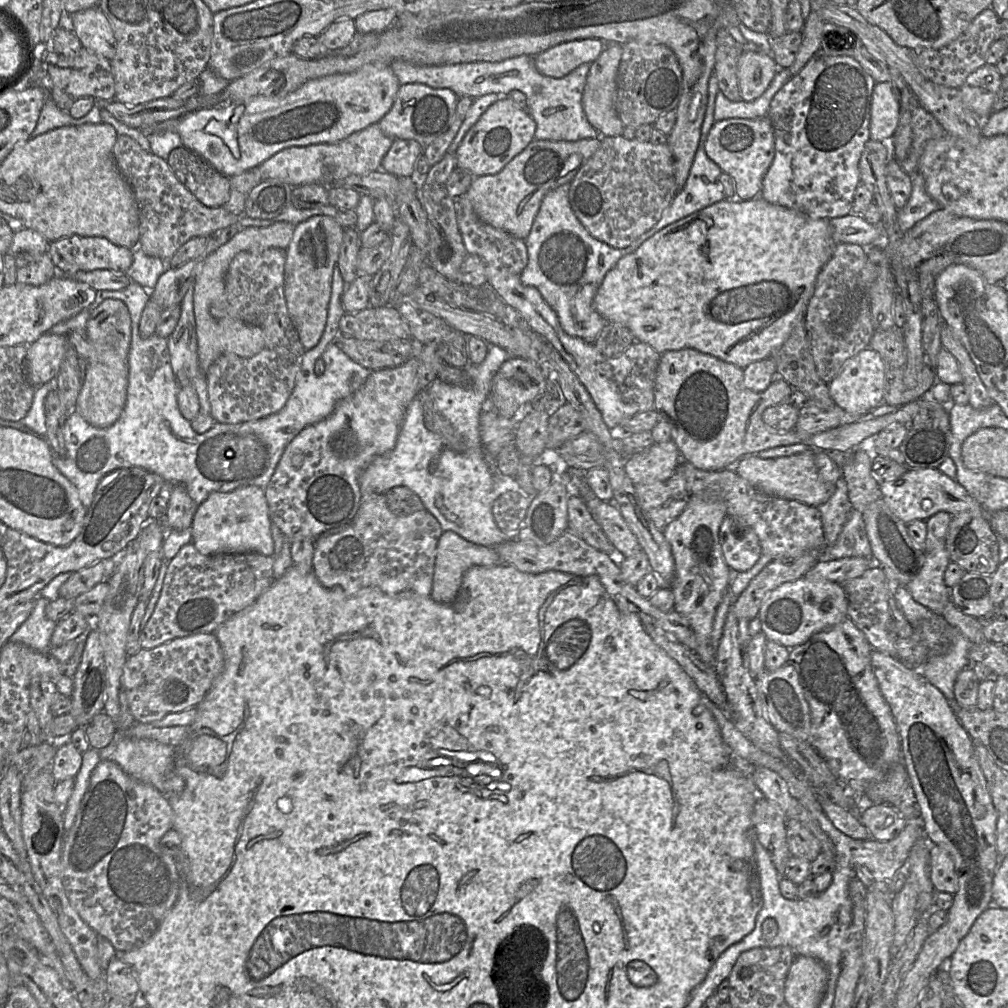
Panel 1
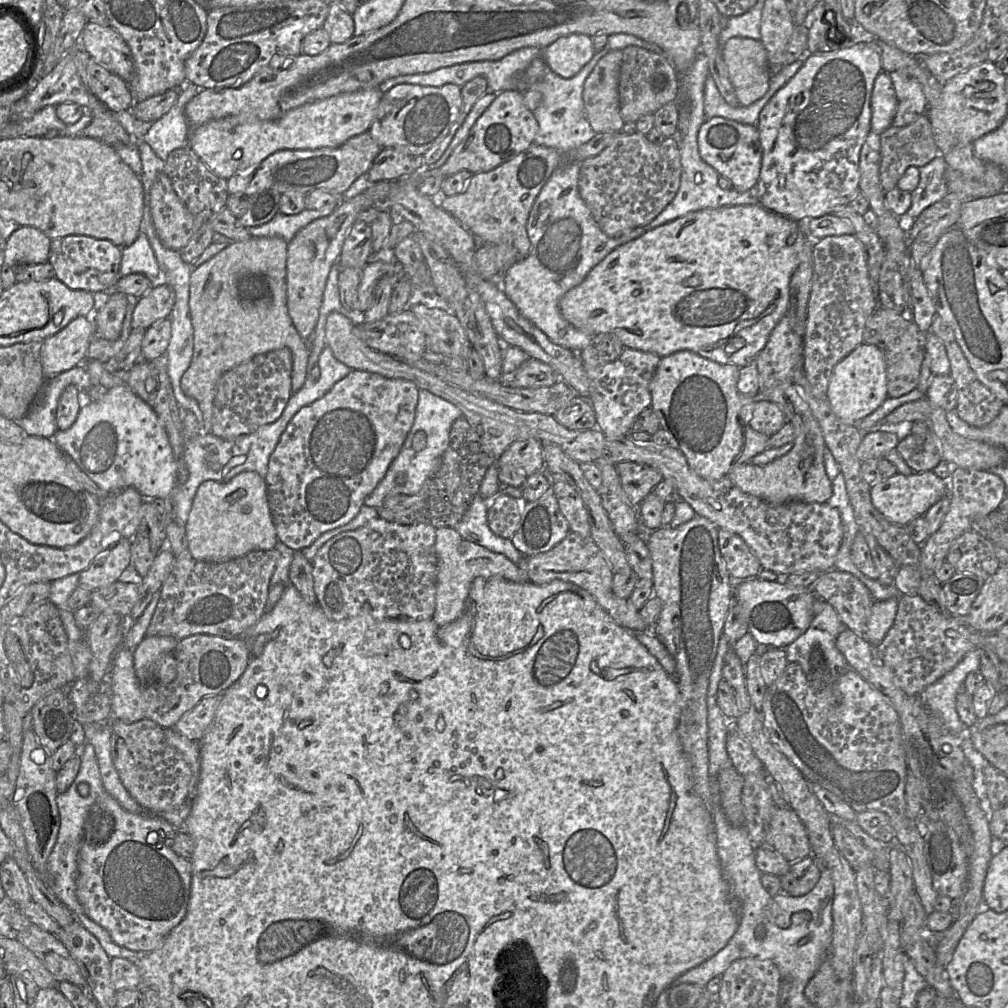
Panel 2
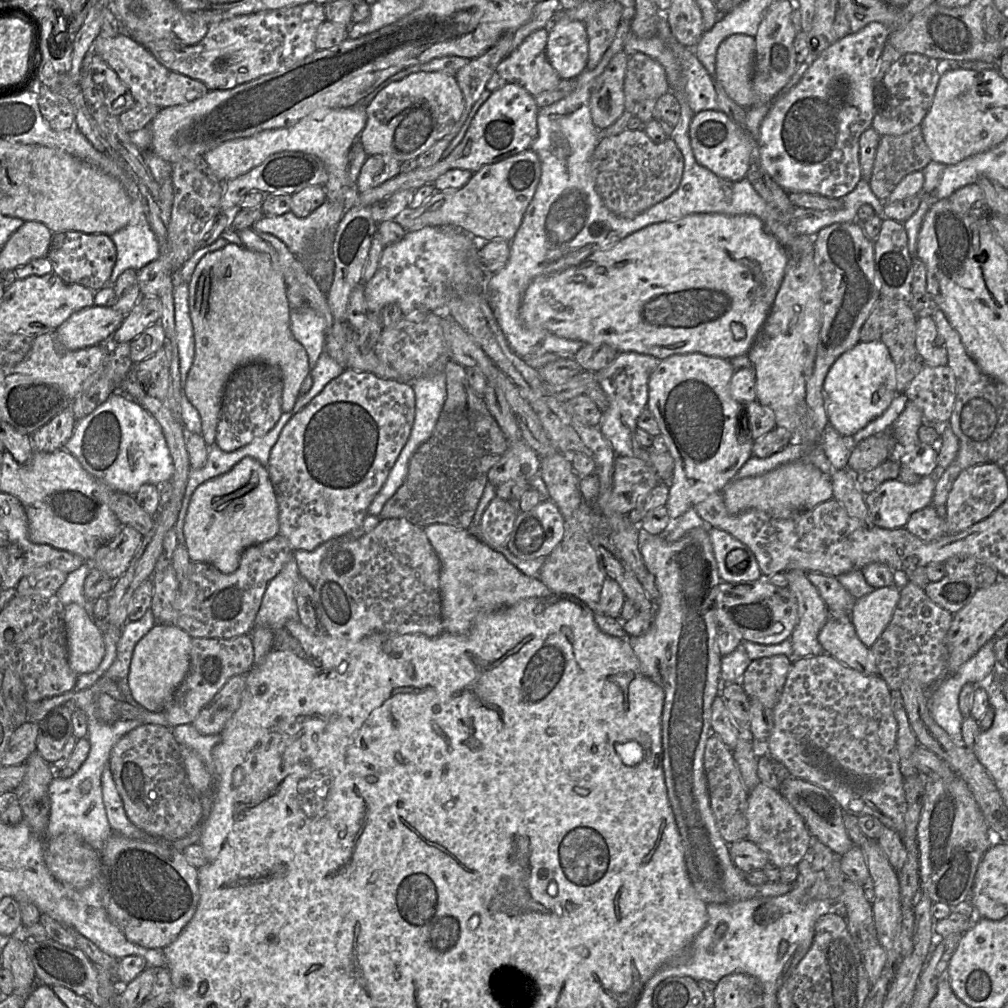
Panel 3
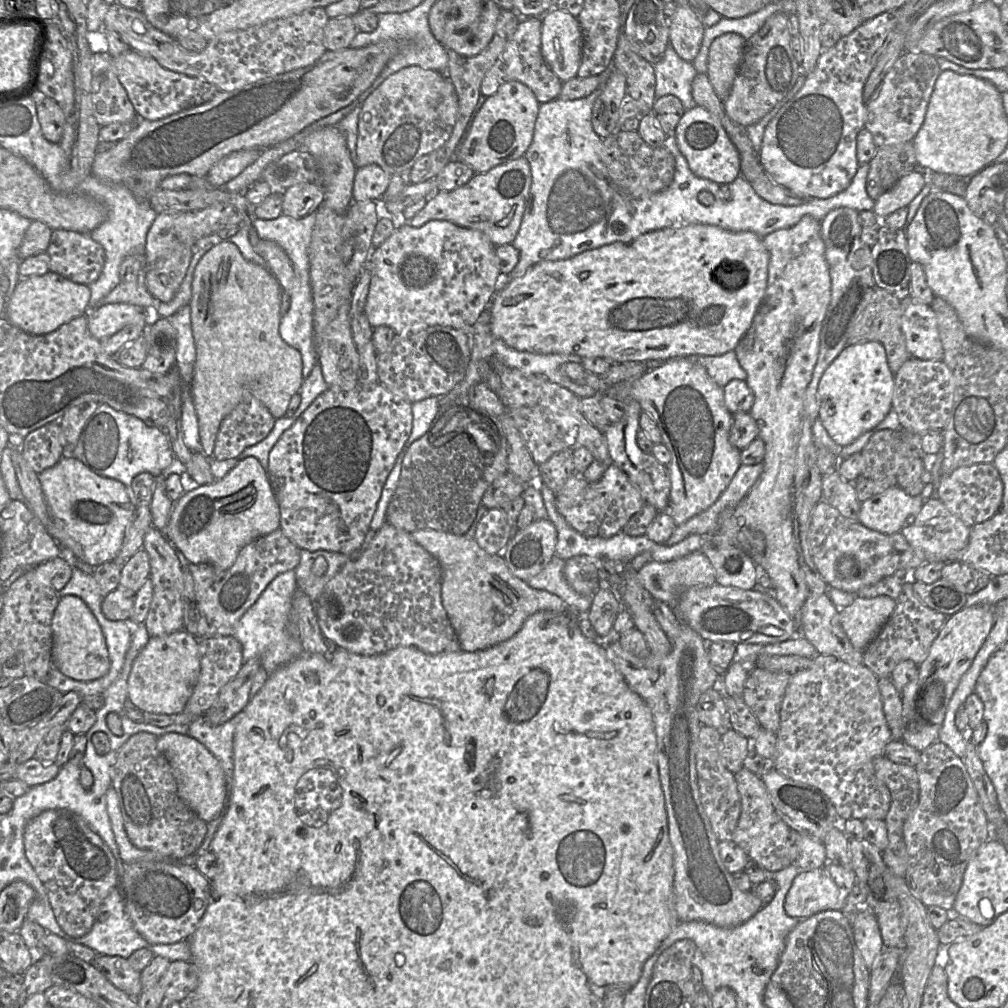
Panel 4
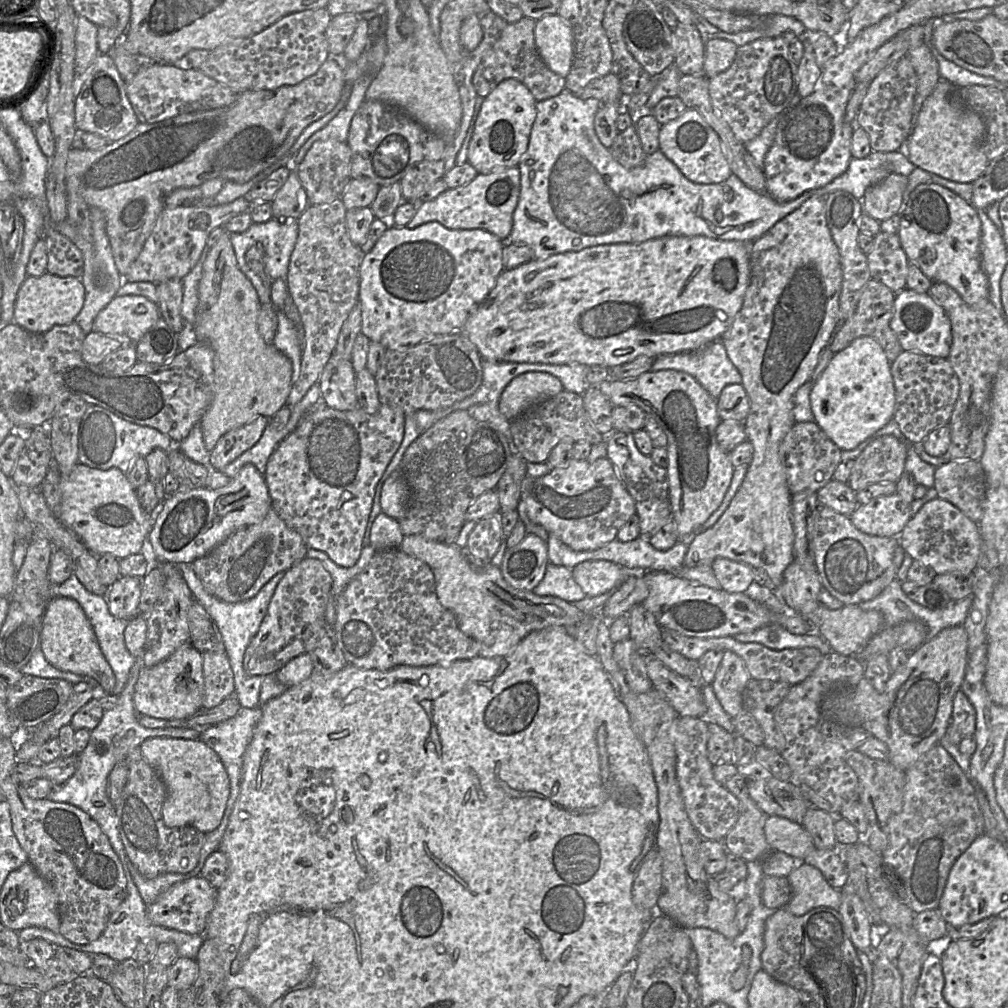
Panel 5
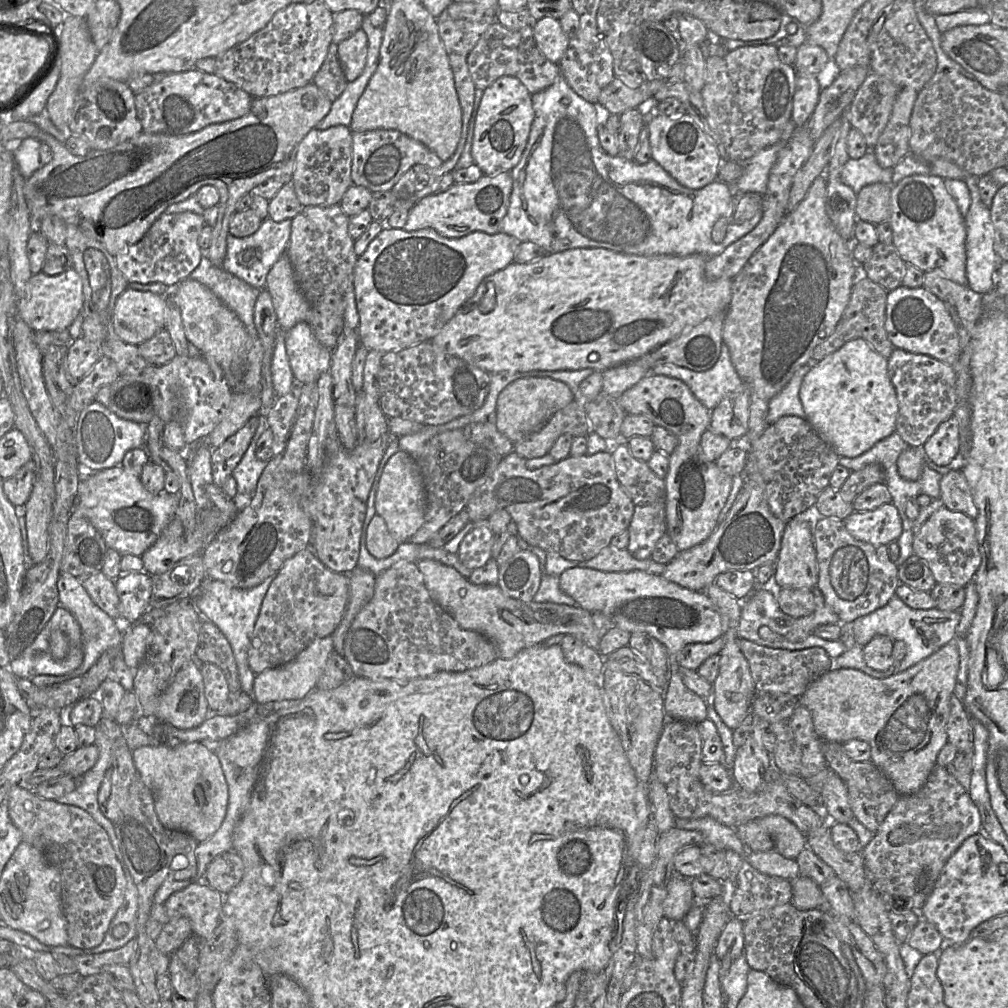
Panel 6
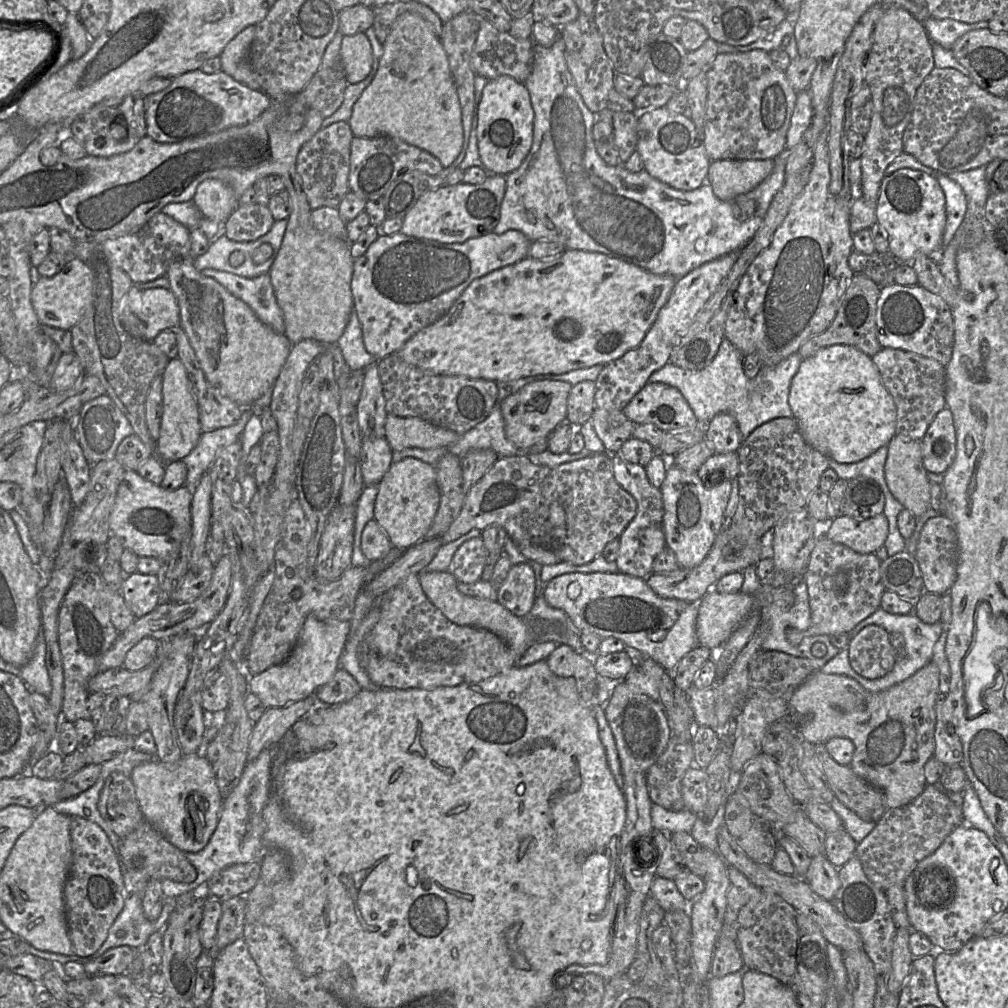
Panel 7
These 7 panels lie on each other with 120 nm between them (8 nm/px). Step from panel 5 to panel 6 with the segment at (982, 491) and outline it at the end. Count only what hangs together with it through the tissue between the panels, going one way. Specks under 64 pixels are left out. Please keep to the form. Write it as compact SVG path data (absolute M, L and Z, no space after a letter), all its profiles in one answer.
M952 468L942 475L939 499L943 506L951 511L961 512L973 520L977 517L976 505L960 468Z

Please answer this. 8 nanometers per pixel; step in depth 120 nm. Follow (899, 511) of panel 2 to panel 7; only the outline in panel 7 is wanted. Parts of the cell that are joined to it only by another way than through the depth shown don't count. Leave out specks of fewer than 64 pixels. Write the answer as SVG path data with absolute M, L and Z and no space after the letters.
M884 513L868 519L856 519L841 514L824 528L824 534L830 540L860 554L875 553L884 546L888 531L888 519Z

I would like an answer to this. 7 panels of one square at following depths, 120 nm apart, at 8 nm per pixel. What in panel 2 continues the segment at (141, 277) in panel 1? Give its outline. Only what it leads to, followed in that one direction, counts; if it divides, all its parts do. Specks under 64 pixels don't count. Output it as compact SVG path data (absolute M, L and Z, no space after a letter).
M140 232L131 245L122 248L119 275L127 276L132 273L144 274L152 280L161 279L161 271L154 251L144 232Z

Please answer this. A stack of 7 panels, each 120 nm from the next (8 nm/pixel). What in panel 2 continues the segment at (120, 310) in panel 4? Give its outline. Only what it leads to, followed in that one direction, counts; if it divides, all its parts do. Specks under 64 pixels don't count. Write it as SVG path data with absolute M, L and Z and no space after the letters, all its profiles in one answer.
M78 316L64 328L44 339L41 364L46 378L81 365L97 330L91 316Z

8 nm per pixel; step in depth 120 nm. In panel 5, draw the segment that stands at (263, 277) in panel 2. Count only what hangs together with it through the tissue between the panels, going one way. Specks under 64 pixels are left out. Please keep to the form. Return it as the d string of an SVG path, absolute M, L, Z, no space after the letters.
M225 230L216 244L209 249L203 264L194 323L198 341L205 343L213 351L214 396L200 421L204 444L210 453L218 440L230 430L245 425L257 416L270 418L275 415L286 404L292 389L290 359L273 344L267 344L258 331L257 318L260 306L256 289L237 265L230 233Z

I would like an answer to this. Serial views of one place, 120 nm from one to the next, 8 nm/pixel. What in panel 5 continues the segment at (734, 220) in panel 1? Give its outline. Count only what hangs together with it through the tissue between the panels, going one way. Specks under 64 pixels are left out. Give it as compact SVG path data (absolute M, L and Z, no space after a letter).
M662 236L647 240L642 243L616 243L616 244L605 244L584 248L578 252L564 252L552 255L544 260L532 259L516 268L503 270L498 276L495 286L489 292L487 297L473 310L465 322L462 332L468 337L468 339L475 345L482 359L493 361L493 362L516 362L516 363L542 363L542 364L553 364L553 365L564 365L570 363L585 364L588 366L598 365L606 368L611 368L609 371L612 372L613 367L620 366L622 364L633 361L638 356L646 355L651 357L659 357L663 355L675 355L681 352L690 352L707 346L715 341L721 341L723 334L730 328L734 321L735 316L740 311L745 293L747 291L749 280L750 280L750 259L749 254L752 249L752 243L744 243L742 241L722 241L711 239L704 236Z

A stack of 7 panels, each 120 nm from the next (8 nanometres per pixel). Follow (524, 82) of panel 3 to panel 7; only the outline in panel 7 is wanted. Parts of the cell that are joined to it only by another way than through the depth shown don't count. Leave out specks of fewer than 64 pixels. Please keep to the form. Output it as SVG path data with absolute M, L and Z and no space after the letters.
M481 20L472 51L471 68L475 75L482 76L487 80L499 76L510 76L524 84L532 70L534 45L535 42L531 37L528 39L516 39L508 32L498 31L489 21Z

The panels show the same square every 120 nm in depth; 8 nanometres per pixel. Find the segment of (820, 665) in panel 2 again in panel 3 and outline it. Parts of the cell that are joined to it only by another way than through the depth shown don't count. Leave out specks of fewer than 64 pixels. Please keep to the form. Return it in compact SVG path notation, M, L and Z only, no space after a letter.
M801 570L785 572L788 589L798 604L798 623L790 637L793 658L804 658L824 653L818 635L827 622L830 610L816 587Z

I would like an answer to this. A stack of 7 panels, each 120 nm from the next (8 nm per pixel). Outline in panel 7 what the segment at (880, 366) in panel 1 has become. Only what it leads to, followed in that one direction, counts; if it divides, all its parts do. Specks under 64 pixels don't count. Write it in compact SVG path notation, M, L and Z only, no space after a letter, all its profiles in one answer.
M832 345L804 359L790 386L789 405L804 440L839 463L855 463L888 445L896 433L897 410L872 357L850 345Z

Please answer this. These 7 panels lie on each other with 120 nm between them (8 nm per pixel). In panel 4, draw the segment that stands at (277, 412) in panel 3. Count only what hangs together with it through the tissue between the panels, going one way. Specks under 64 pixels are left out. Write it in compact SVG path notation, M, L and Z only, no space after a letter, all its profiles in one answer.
M242 398L222 420L212 457L217 460L237 457L245 448L263 440L274 423L275 418L259 399Z

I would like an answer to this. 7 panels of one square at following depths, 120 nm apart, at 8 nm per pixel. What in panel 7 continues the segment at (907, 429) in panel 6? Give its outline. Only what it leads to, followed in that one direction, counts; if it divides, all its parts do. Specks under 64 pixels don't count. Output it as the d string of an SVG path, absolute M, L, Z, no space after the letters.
M882 348L872 361L896 406L896 435L921 441L935 416L946 407L946 367L935 359L893 348Z

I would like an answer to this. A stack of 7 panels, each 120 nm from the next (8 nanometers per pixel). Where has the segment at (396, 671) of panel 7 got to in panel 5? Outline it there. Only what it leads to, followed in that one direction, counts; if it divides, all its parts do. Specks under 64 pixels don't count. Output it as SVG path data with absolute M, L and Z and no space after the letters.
M399 548L376 551L365 569L337 597L334 631L347 663L367 670L387 671L399 665L451 664L480 654L479 643L460 630L455 615L438 601L435 578L429 565Z

